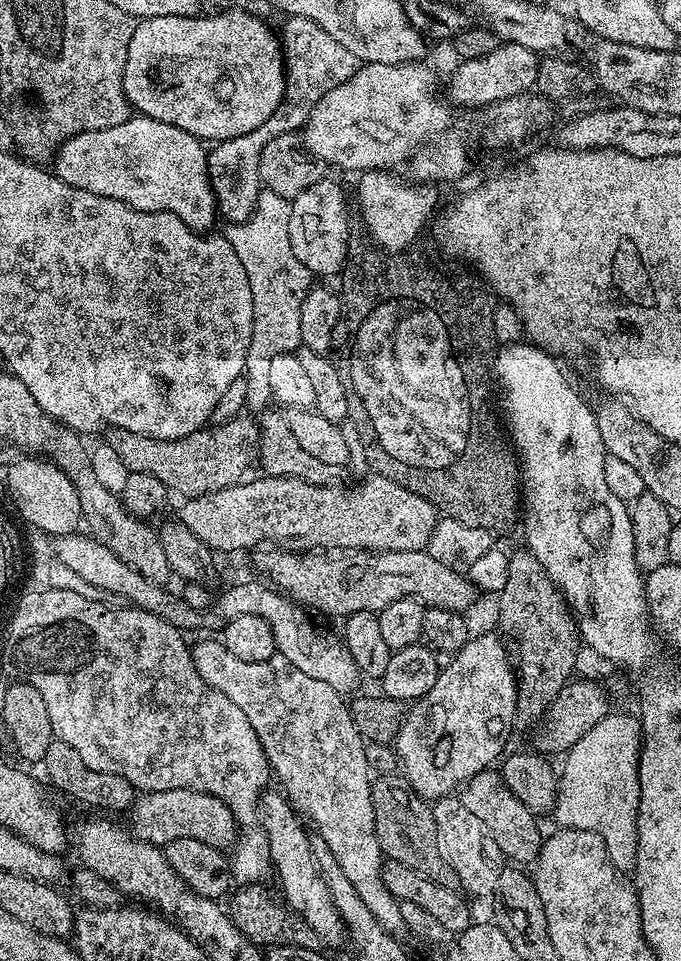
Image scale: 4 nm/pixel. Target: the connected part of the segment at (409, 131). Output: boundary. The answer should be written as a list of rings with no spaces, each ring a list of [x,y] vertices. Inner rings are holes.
[[[427,63],[415,64],[364,64],[342,86],[334,86],[326,98],[322,98],[312,107],[312,112],[304,121],[302,143],[311,156],[315,156],[321,165],[333,164],[336,168],[345,168],[348,172],[359,174],[373,170],[388,170],[392,164],[403,165],[413,155],[435,141],[441,134],[447,133],[449,105],[436,97],[436,80],[427,68]]]

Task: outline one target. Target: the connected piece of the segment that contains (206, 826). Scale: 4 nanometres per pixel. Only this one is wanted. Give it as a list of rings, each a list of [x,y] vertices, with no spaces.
[[[189,788],[158,790],[143,793],[130,809],[130,832],[147,844],[163,846],[178,838],[198,838],[221,850],[228,850],[238,839],[238,825],[234,814],[217,796]]]

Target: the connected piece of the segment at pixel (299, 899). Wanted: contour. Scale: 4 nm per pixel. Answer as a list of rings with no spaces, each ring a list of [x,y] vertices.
[[[265,790],[260,794],[258,820],[268,839],[275,875],[277,877],[280,875],[280,884],[284,887],[282,899],[289,909],[307,924],[310,930],[314,930],[316,939],[321,945],[344,944],[346,940],[345,924],[332,901],[331,891],[323,880],[323,874],[319,872],[315,863],[309,833],[304,833],[305,825],[283,791],[272,791]]]

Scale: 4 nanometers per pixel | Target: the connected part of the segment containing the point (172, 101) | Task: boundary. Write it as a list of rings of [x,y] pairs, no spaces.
[[[220,12],[216,16],[167,16],[166,18],[150,18],[140,20],[132,29],[130,46],[126,50],[126,68],[122,74],[122,86],[128,103],[141,116],[149,116],[158,122],[166,122],[170,126],[178,126],[178,130],[186,130],[201,142],[219,142],[238,138],[242,134],[250,134],[258,130],[280,109],[284,97],[284,54],[275,31],[267,28],[265,21],[259,16],[252,16],[248,12]]]

